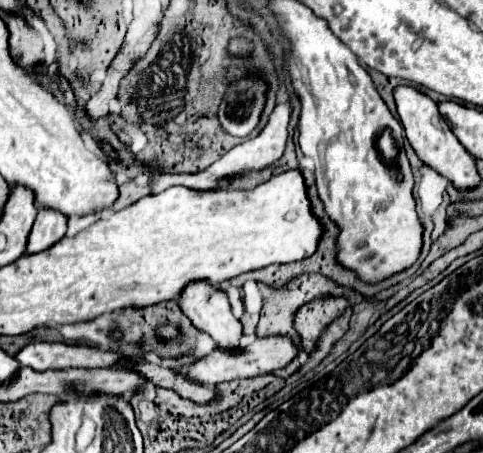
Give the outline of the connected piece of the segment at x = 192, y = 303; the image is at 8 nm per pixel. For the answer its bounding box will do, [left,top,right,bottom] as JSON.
[178,281,242,351]

